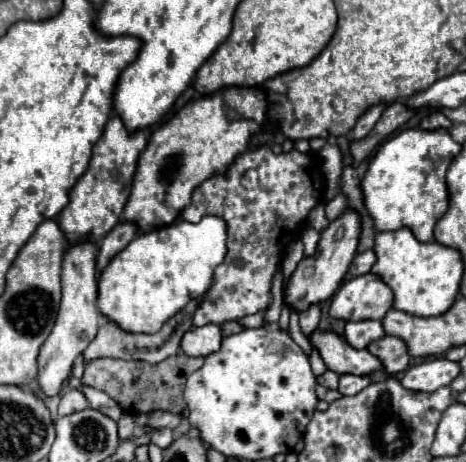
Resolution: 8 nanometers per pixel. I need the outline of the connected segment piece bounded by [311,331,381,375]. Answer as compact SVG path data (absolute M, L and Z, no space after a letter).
M315 331L311 343L319 349L327 369L343 375L371 375L381 369L381 361L367 349L353 349L343 337L329 331Z

